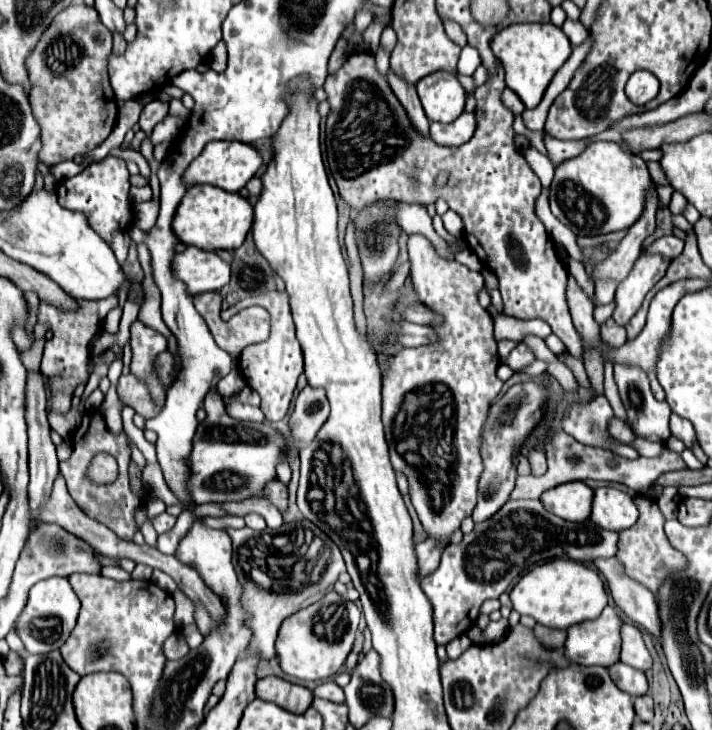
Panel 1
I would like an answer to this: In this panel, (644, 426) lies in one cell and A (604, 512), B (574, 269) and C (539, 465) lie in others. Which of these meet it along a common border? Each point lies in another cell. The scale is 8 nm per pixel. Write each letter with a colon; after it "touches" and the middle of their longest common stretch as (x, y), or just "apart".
A: apart
B: apart
C: apart

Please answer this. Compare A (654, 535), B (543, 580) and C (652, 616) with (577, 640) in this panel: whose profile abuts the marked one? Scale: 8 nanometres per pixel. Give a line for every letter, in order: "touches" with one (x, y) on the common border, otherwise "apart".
A: apart
B: touches (589, 619)
C: touches (617, 608)

